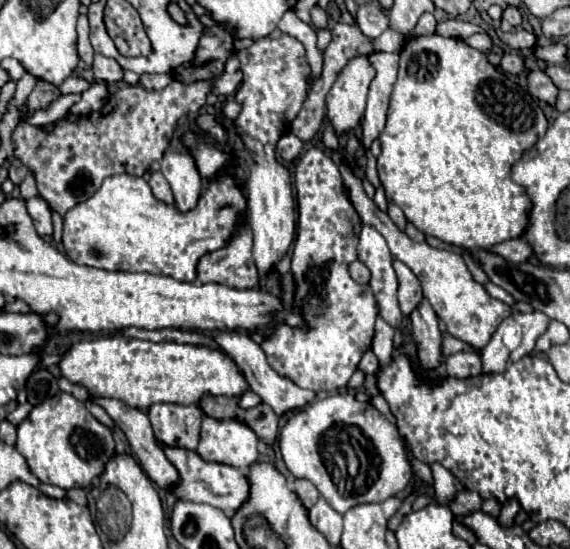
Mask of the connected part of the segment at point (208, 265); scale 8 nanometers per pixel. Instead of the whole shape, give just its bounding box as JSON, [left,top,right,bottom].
[195,216,259,288]

